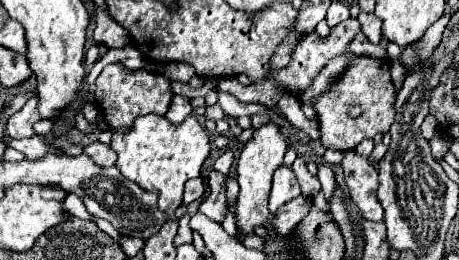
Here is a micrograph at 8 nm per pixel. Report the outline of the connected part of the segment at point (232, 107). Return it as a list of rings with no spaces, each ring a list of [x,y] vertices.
[[[214,86],[214,90],[218,92],[218,104],[222,106],[222,110],[228,114],[228,116],[252,116],[252,114],[258,114],[258,112],[266,112],[266,108],[258,106],[258,104],[242,104],[240,100],[236,100],[232,94],[228,92],[220,92],[218,86]]]

